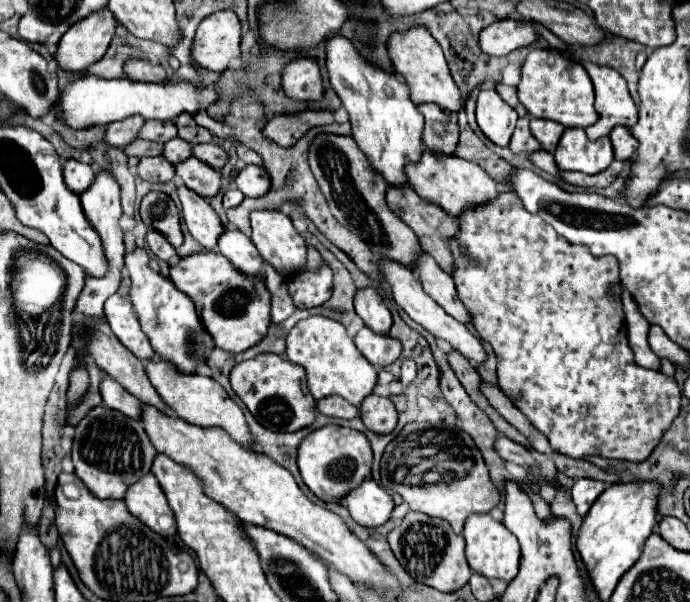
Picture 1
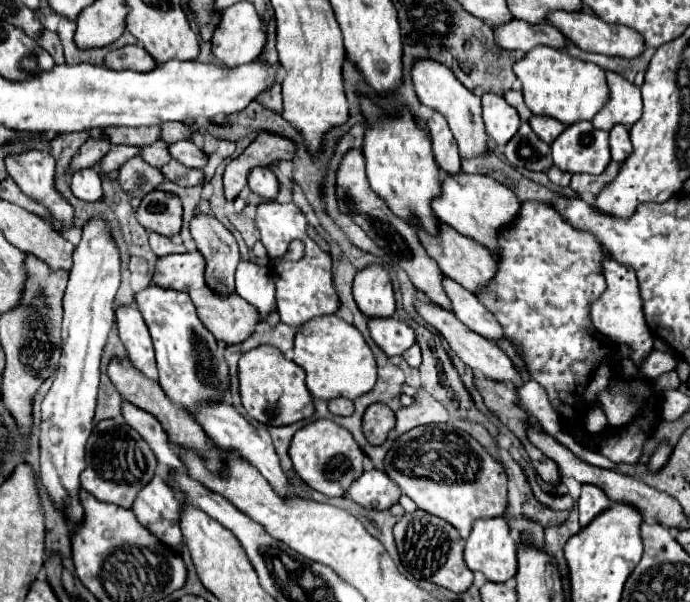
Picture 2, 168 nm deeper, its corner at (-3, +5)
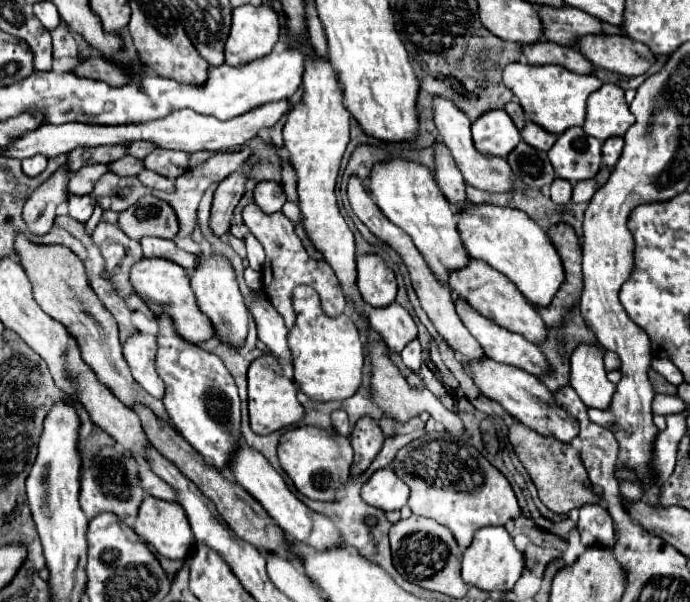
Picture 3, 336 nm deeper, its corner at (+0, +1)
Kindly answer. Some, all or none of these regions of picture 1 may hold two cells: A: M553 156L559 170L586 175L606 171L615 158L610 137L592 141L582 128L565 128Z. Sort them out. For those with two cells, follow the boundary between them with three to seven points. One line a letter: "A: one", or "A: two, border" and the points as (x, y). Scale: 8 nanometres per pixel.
A: one

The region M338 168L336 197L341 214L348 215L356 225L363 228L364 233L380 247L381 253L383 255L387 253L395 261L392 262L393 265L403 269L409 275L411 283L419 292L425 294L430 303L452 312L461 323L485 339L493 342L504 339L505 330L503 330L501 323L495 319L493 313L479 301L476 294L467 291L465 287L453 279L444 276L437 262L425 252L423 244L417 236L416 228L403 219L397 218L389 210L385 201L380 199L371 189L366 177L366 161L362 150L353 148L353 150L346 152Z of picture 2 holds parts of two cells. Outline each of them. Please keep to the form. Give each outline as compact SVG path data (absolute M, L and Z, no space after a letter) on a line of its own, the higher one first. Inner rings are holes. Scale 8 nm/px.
M353 148L353 150L346 152L338 168L336 172L336 197L341 214L348 215L356 225L363 228L364 233L380 247L381 253L383 255L387 253L395 261L392 262L393 265L403 269L409 275L411 283L419 292L425 294L430 303L452 312L452 303L445 293L445 288L443 288L444 274L441 272L441 268L425 252L423 244L417 236L416 228L413 228L403 219L397 218L389 210L385 201L380 199L371 189L366 177L366 161L362 150Z
M444 276L443 288L452 303L452 313L478 335L496 342L505 338L505 330L495 319L493 313L483 305L476 294L467 291L465 287Z

